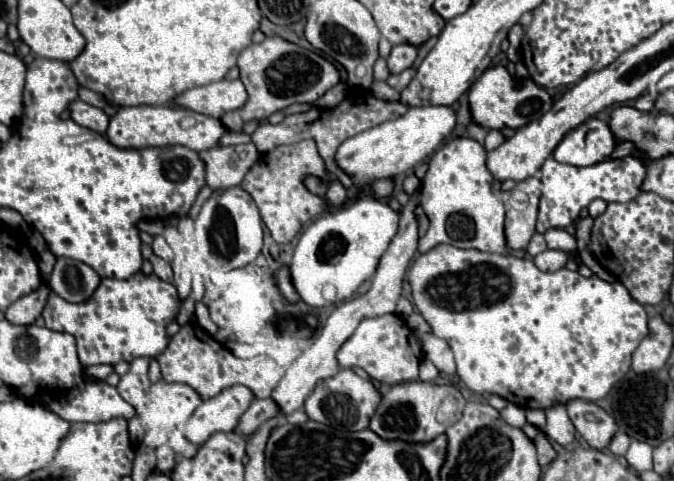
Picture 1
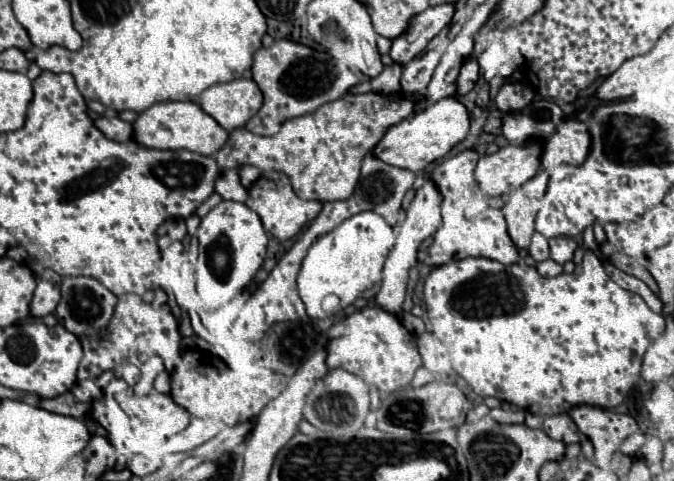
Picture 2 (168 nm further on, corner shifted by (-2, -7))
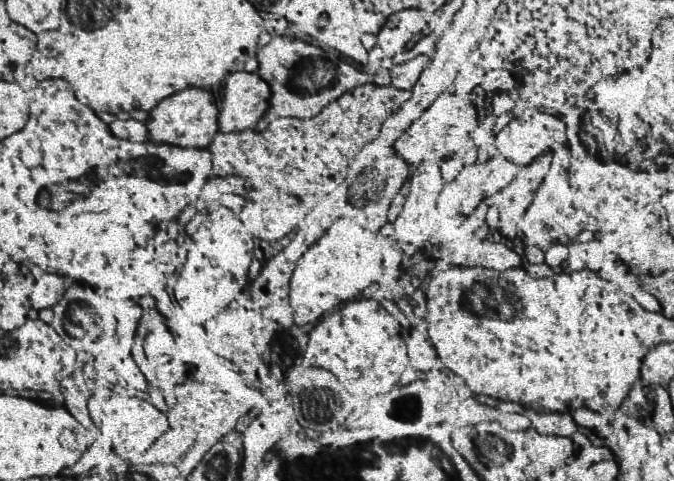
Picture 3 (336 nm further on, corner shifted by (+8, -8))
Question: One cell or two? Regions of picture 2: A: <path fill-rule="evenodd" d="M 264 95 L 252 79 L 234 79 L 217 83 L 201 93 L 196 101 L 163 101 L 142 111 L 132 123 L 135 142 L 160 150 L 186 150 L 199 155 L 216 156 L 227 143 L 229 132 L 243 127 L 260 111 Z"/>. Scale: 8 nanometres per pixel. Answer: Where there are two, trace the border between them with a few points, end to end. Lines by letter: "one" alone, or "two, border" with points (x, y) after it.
A: two, border (198, 100), (198, 103), (228, 132)

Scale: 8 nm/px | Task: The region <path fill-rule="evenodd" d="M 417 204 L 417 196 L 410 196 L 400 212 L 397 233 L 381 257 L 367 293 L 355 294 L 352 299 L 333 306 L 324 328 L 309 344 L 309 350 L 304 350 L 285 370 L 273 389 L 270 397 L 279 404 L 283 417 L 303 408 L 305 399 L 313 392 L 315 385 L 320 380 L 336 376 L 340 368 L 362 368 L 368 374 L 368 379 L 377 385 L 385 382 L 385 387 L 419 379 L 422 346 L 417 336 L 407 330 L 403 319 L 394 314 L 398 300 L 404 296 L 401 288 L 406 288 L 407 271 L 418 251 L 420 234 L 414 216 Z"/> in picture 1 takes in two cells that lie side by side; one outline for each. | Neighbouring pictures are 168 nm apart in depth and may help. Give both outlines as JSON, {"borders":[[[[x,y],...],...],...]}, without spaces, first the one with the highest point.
{"borders":[[[[410,196],[409,202],[400,212],[397,233],[391,239],[389,247],[381,257],[367,293],[362,295],[355,294],[352,299],[333,306],[332,312],[330,312],[327,321],[325,321],[324,328],[315,337],[315,340],[309,344],[309,350],[304,350],[305,352],[285,370],[285,374],[282,375],[281,380],[273,389],[270,397],[279,404],[283,417],[300,410],[299,408],[303,408],[305,399],[313,392],[315,385],[320,380],[337,375],[340,369],[337,352],[347,342],[347,339],[352,336],[353,332],[357,330],[360,322],[365,318],[377,318],[384,316],[384,314],[394,313],[398,300],[404,296],[401,288],[403,286],[404,289],[406,288],[407,271],[418,251],[420,234],[418,233],[418,225],[414,216],[414,208],[417,204],[417,196]]],[[[384,314],[377,318],[365,318],[357,330],[337,352],[340,368],[362,368],[377,385],[385,387],[419,379],[419,365],[423,358],[422,346],[417,336],[407,330],[405,322],[396,314]]]]}

